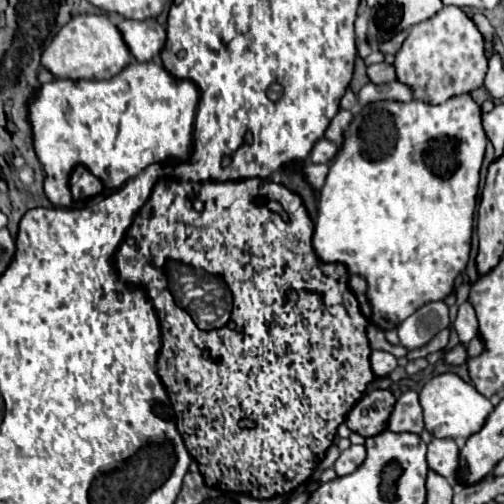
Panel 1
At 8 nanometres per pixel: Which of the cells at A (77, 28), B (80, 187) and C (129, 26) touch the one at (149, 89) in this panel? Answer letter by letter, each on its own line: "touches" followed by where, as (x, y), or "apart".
A: touches (95, 79)
B: touches (90, 172)
C: touches (145, 62)

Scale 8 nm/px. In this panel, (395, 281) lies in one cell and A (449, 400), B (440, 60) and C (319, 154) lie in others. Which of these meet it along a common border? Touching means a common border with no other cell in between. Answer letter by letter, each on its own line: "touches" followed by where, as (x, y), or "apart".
A: apart
B: touches (441, 102)
C: touches (336, 155)

